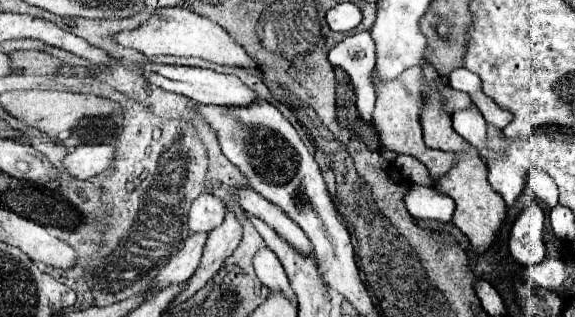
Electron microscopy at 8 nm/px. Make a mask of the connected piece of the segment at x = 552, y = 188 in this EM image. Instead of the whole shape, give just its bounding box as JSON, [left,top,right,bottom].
[527,169,559,207]

